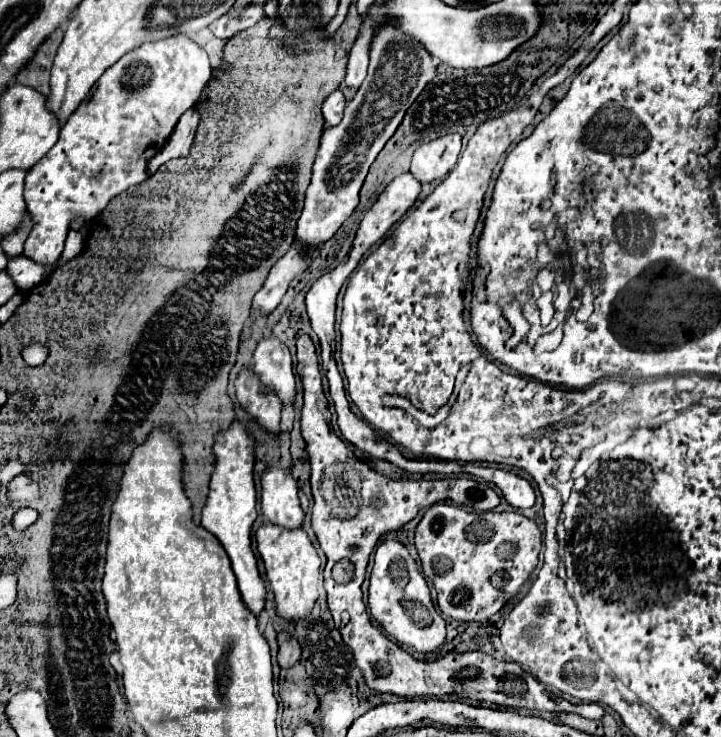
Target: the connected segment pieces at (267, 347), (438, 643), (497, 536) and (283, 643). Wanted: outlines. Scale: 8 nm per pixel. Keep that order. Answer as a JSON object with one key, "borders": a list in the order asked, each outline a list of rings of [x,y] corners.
{"borders":[[[[276,337],[262,339],[256,347],[256,359],[252,365],[262,383],[262,391],[274,391],[284,407],[294,405],[296,379],[292,373],[290,351]]],[[[384,541],[374,553],[368,607],[380,627],[400,645],[406,645],[418,653],[434,653],[446,643],[446,621],[434,609],[430,589],[420,575],[416,561],[398,541]]],[[[436,503],[424,513],[416,527],[416,549],[422,561],[424,577],[428,577],[436,589],[440,611],[458,621],[484,621],[496,615],[536,569],[540,547],[542,535],[538,525],[516,511],[466,513],[456,505]]],[[[278,633],[278,647],[280,647],[280,651],[278,651],[278,665],[282,669],[290,669],[292,665],[298,663],[298,659],[300,659],[300,645],[298,645],[298,641],[292,635]]]]}

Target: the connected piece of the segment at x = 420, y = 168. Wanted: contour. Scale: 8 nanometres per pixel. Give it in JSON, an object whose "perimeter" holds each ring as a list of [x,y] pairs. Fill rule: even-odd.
{"perimeter":[[[444,135],[430,143],[418,147],[412,159],[410,173],[420,183],[430,183],[436,179],[444,179],[446,173],[452,169],[460,153],[460,135]]]}

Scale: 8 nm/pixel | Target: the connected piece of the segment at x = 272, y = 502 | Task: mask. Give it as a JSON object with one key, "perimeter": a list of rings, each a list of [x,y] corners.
{"perimeter":[[[272,467],[262,475],[262,515],[268,523],[274,523],[282,529],[298,529],[304,521],[304,511],[298,501],[298,483],[280,467]]]}

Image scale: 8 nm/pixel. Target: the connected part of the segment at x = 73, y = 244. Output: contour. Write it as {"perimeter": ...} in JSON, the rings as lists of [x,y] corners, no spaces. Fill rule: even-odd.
{"perimeter":[[[70,231],[70,233],[68,233],[68,239],[66,239],[64,253],[62,253],[62,257],[58,259],[58,263],[56,263],[54,267],[64,265],[64,261],[74,259],[74,257],[76,257],[80,251],[82,251],[82,235],[80,235],[80,231]]]}

